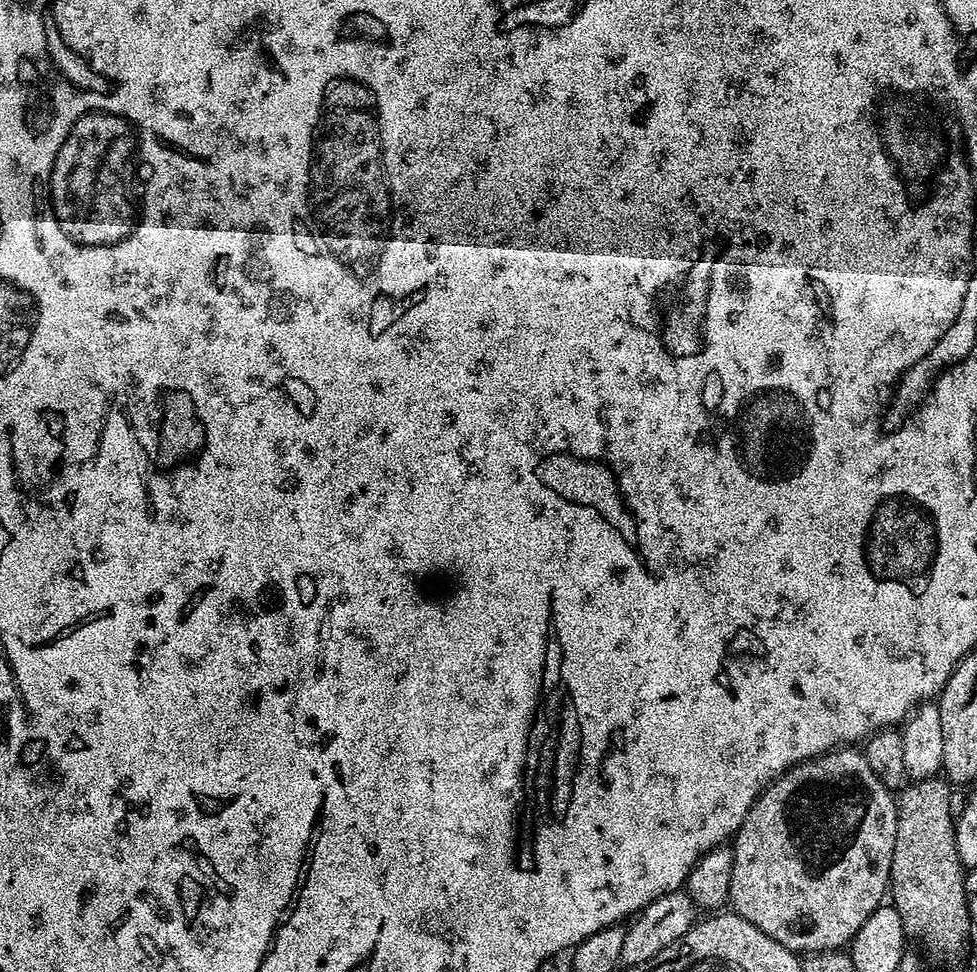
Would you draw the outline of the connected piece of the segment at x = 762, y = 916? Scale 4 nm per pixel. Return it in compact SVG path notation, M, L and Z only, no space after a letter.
M837 746L823 756L793 764L752 803L735 834L734 874L728 891L731 911L797 954L847 949L866 918L885 903L892 875L897 807L893 789L878 782L878 774L870 770L870 762L859 747Z

